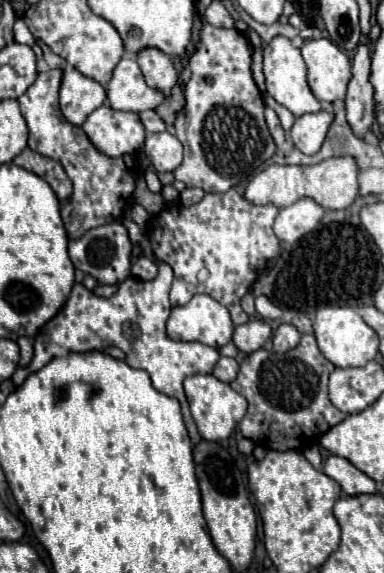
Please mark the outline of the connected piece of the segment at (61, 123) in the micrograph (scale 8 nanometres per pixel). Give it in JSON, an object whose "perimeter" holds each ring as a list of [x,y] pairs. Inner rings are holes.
{"perimeter":[[[47,70],[37,76],[37,80],[27,88],[23,96],[19,96],[21,114],[29,126],[29,148],[41,156],[57,160],[69,180],[73,182],[73,196],[67,202],[67,208],[61,208],[61,218],[67,230],[67,236],[81,238],[91,228],[101,224],[119,222],[123,220],[125,210],[131,204],[131,196],[135,190],[135,176],[133,176],[133,160],[129,158],[107,158],[95,150],[89,142],[87,134],[79,126],[71,126],[61,110],[59,110],[59,84],[61,84],[61,70]]]}

